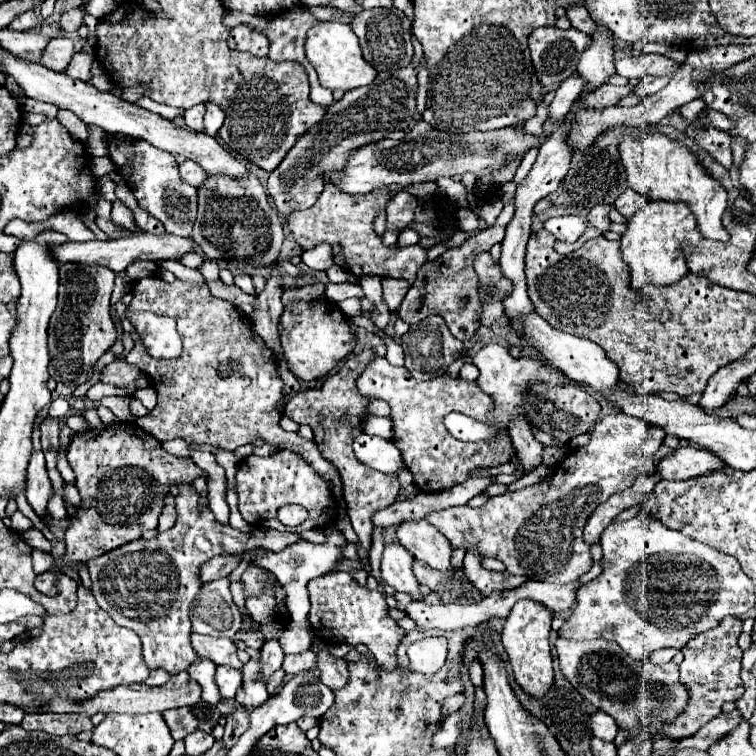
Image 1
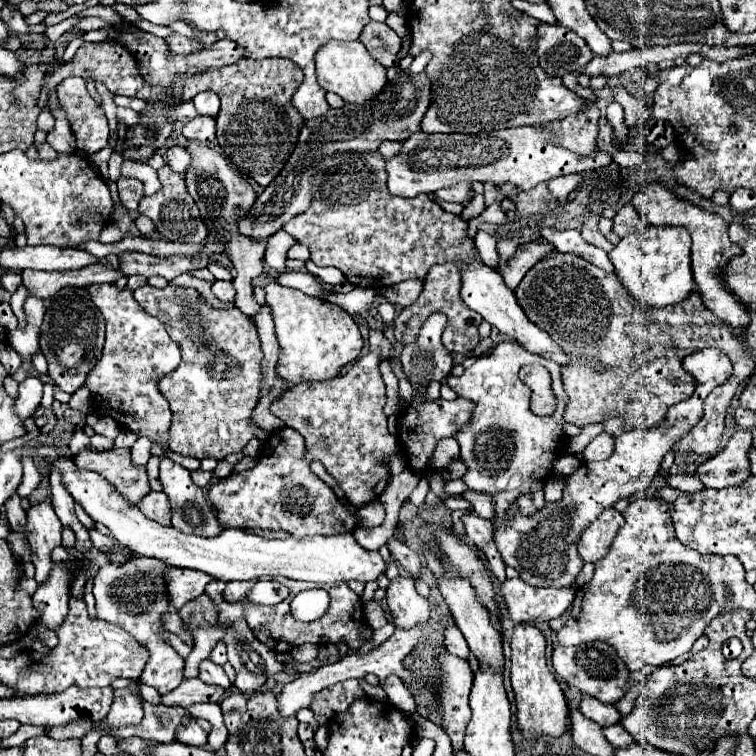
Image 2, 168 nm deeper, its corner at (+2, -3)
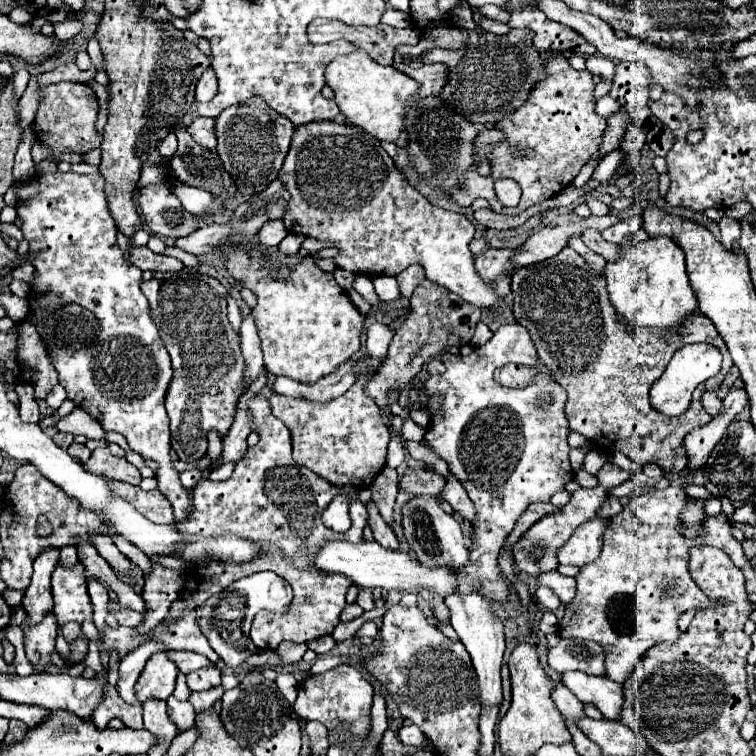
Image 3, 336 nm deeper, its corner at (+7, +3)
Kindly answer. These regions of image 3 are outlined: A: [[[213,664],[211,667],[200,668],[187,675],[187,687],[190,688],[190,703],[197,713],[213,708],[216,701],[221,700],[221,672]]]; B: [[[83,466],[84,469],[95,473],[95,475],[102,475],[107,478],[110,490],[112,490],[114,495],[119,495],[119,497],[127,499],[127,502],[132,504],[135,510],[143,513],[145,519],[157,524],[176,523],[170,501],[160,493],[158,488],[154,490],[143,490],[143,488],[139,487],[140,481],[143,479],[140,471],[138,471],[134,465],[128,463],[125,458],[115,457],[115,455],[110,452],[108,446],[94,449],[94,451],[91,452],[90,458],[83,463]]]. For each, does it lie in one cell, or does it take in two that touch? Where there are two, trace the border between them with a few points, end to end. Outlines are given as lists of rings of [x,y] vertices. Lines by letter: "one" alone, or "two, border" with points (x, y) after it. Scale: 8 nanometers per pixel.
A: two, border (220, 686), (205, 690), (191, 692)
B: two, border (108, 479), (121, 480), (138, 486)

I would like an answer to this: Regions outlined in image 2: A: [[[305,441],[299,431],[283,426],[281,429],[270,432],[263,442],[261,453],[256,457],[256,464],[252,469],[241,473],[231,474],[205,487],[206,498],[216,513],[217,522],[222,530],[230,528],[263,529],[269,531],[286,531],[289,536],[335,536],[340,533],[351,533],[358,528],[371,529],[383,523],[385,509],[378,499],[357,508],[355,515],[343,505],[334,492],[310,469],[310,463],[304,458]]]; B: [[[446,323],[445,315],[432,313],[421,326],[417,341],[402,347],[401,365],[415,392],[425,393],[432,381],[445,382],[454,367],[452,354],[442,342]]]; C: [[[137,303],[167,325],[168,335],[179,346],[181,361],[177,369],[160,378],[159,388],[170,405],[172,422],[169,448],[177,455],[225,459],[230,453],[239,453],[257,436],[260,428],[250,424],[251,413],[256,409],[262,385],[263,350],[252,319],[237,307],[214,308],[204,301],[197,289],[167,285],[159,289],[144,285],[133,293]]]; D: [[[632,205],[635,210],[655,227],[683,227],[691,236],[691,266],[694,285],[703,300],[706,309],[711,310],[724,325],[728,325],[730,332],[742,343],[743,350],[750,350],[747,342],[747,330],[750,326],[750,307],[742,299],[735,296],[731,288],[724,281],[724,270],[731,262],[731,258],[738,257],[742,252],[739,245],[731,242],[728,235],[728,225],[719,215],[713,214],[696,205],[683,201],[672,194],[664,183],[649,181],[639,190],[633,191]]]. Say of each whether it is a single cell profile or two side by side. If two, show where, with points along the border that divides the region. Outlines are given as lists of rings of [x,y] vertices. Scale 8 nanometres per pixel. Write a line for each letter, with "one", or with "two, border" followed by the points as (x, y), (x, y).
A: one
B: one
C: one
D: one

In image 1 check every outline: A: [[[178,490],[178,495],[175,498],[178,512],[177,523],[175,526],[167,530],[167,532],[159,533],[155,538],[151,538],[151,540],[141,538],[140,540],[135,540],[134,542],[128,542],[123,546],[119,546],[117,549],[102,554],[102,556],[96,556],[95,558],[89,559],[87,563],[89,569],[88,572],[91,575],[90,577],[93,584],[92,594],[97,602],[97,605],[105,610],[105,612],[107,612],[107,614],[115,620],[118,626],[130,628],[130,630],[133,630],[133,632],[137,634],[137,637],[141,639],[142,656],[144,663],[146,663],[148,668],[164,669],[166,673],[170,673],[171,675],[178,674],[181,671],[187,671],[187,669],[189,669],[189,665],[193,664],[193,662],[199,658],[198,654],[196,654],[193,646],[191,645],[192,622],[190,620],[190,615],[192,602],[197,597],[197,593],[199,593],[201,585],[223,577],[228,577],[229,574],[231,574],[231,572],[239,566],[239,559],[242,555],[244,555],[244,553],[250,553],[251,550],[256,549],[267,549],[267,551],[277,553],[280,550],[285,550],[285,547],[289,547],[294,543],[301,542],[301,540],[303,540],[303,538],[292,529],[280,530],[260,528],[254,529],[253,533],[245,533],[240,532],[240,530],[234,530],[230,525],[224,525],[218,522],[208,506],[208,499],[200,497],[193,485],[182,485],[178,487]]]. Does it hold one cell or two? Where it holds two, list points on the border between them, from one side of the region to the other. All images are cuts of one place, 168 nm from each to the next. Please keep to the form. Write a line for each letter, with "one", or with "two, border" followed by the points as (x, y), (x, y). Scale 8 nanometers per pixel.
A: two, border (240, 556), (230, 552), (217, 554), (209, 558), (197, 571), (202, 583)

